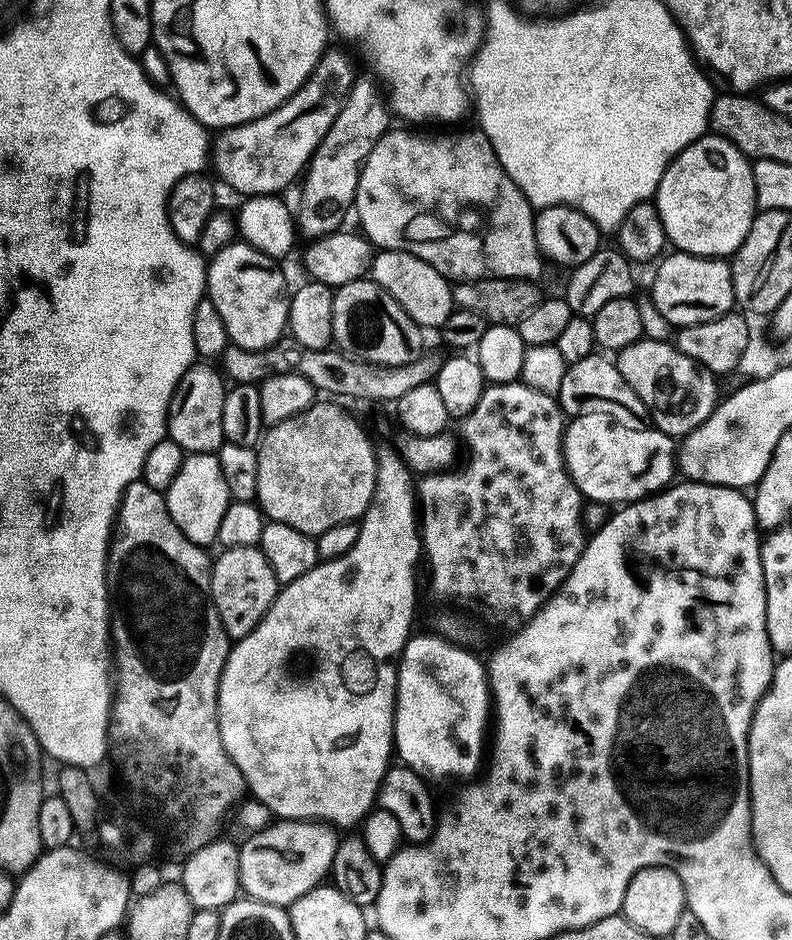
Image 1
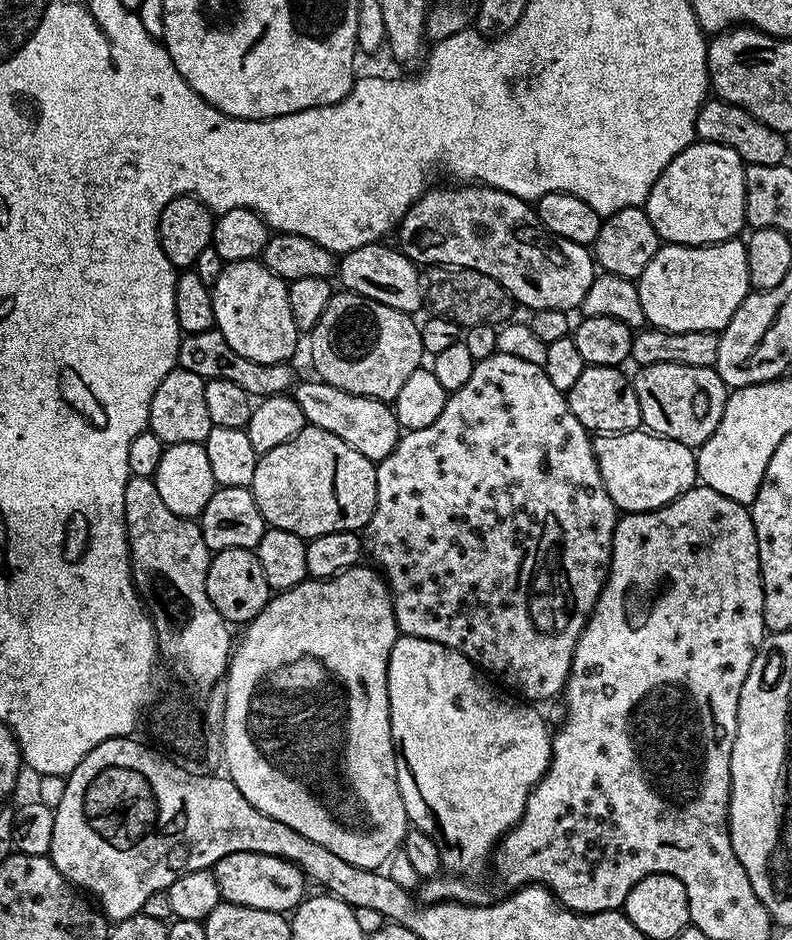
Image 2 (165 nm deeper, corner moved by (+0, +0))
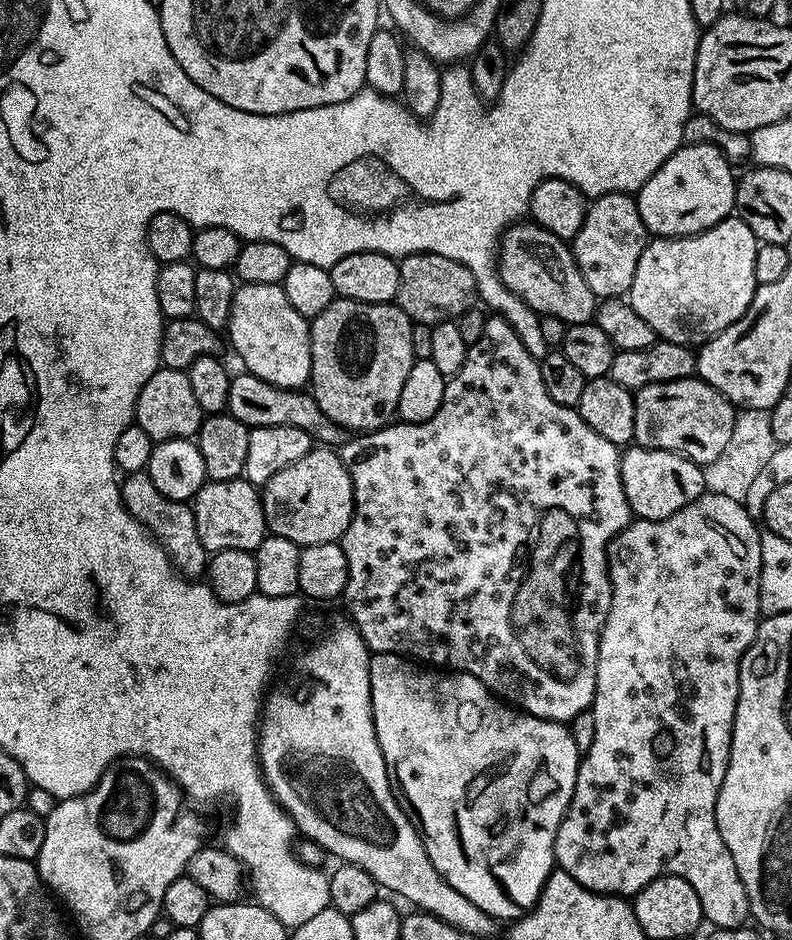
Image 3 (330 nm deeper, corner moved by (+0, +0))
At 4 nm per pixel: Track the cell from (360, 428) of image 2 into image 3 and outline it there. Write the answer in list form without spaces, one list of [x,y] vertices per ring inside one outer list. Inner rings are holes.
[[[247,370],[241,373],[241,376],[232,376],[227,415],[245,424],[249,430],[262,426],[298,426],[298,430],[306,430],[306,434],[310,434],[313,441],[321,445],[336,446],[341,443],[342,429],[330,418],[326,418],[326,414],[322,414],[318,402],[307,391],[279,388]]]

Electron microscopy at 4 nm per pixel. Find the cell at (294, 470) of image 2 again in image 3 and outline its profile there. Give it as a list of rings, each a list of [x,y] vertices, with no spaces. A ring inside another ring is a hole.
[[[316,446],[286,470],[278,470],[262,485],[264,522],[274,536],[290,538],[298,545],[339,541],[354,514],[354,486],[346,466],[331,447]]]

